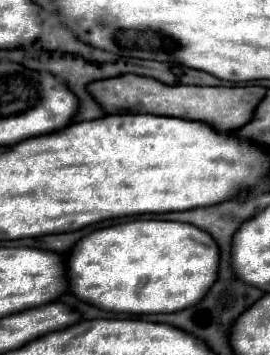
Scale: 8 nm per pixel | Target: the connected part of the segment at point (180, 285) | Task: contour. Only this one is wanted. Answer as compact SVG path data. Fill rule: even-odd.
M137 219L113 227L105 227L101 231L93 231L83 237L67 261L71 261L71 293L81 301L87 301L105 311L119 313L175 313L197 305L219 275L219 247L215 239L189 223L177 221L157 221L157 219Z

